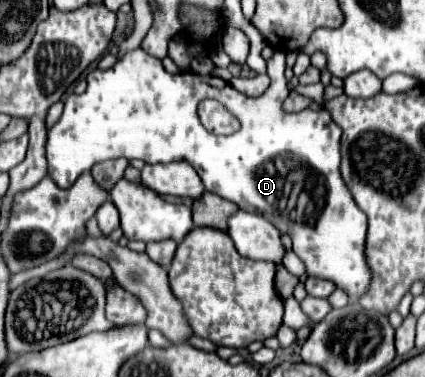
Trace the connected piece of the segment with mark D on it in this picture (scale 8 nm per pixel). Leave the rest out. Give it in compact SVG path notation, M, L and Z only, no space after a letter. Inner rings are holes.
M142 48L132 49L132 51L126 51L122 55L122 59L116 61L116 65L112 69L106 69L106 71L92 71L88 75L88 89L82 93L82 95L70 95L66 101L64 101L64 113L62 117L58 119L58 123L48 131L48 141L46 141L46 159L48 159L48 177L62 189L68 189L82 173L90 171L92 165L100 163L100 161L108 161L108 159L118 159L118 157L126 157L126 159L142 159L144 163L172 163L172 161L188 161L196 173L200 175L206 191L212 191L212 193L218 193L220 197L236 203L238 207L246 209L246 211L254 211L254 213L260 213L264 215L266 219L272 221L272 225L280 231L280 233L288 233L294 247L292 251L304 261L306 265L306 275L312 275L312 277L320 277L320 279L330 279L336 283L338 289L342 289L344 293L348 293L350 301L352 303L358 303L360 297L368 291L370 287L370 279L372 279L372 271L366 263L366 215L354 205L354 199L350 195L350 191L346 189L348 185L344 183L342 175L340 175L340 137L342 137L342 129L332 121L330 113L326 109L322 111L312 111L312 109L304 109L300 113L286 113L280 109L282 101L288 97L288 87L286 87L286 77L284 77L284 67L286 67L286 53L284 51L278 51L274 49L274 55L268 59L268 75L272 79L270 87L266 89L264 95L256 97L256 99L250 99L242 93L238 93L236 89L232 89L230 83L218 79L218 77L212 77L212 75L198 75L198 73L168 73L164 67L162 67L162 61L144 53ZM202 99L220 99L220 103L224 103L224 107L240 121L240 131L232 133L232 135L210 135L198 115L196 115L196 107Z

